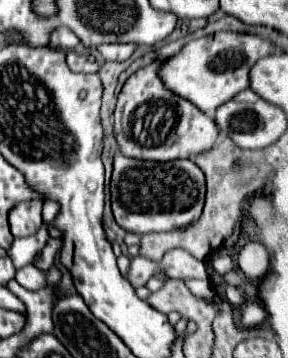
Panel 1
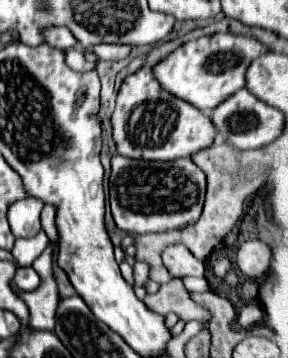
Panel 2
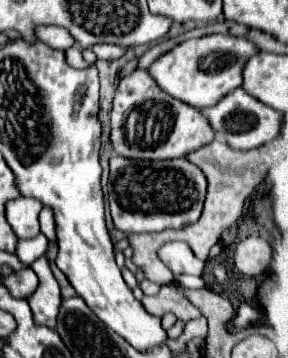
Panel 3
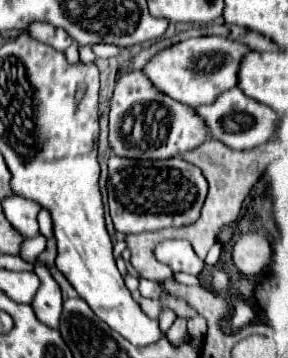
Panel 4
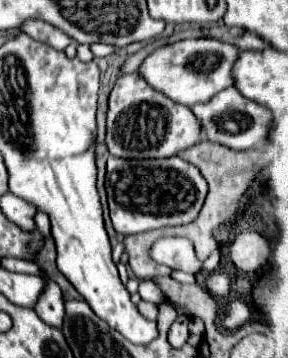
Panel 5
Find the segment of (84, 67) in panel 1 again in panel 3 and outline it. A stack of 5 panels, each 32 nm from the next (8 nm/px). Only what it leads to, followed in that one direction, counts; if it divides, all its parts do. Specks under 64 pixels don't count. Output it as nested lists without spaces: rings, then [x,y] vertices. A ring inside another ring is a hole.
[[[74,44],[74,46],[70,46],[68,50],[66,50],[66,60],[68,60],[68,64],[70,66],[74,66],[74,68],[84,68],[84,66],[88,66],[84,60],[82,60],[82,48],[78,46],[78,44]]]

